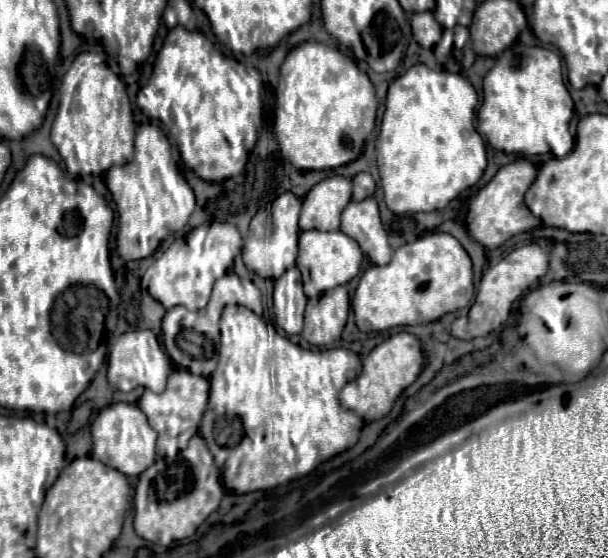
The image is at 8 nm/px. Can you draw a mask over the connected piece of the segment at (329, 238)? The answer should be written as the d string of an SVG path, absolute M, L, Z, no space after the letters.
M307 230L299 234L299 256L297 256L297 268L303 276L303 290L307 296L319 296L335 286L347 284L351 278L359 274L363 260L363 252L349 238L347 234L337 232L321 232L321 230Z

